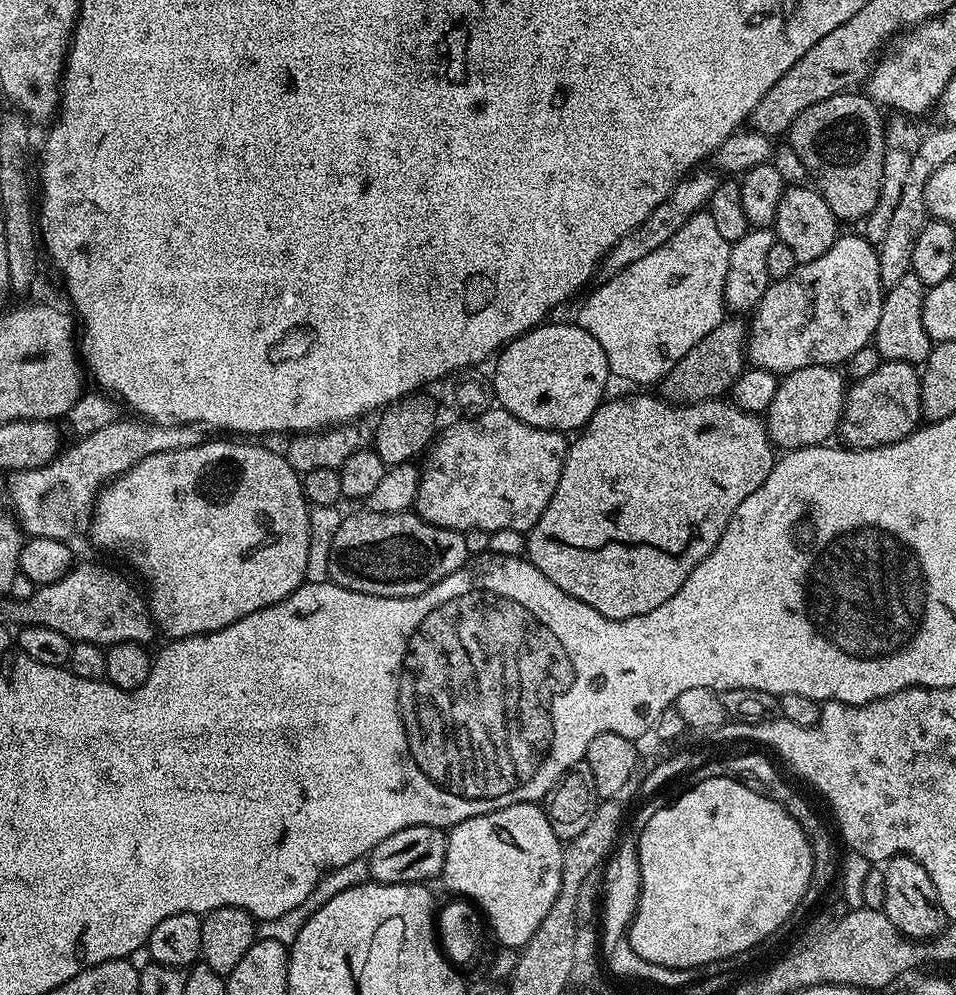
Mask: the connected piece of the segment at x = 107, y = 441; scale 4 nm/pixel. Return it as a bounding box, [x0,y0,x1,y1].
[8,418,206,542]

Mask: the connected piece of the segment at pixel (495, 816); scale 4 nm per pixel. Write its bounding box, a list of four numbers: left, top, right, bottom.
[442,803,564,949]

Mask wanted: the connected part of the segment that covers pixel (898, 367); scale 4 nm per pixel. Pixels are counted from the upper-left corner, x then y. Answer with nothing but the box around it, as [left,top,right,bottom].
[842,360,923,448]

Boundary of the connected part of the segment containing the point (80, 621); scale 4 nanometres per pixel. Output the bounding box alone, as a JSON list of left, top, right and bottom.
[4,563,158,646]

